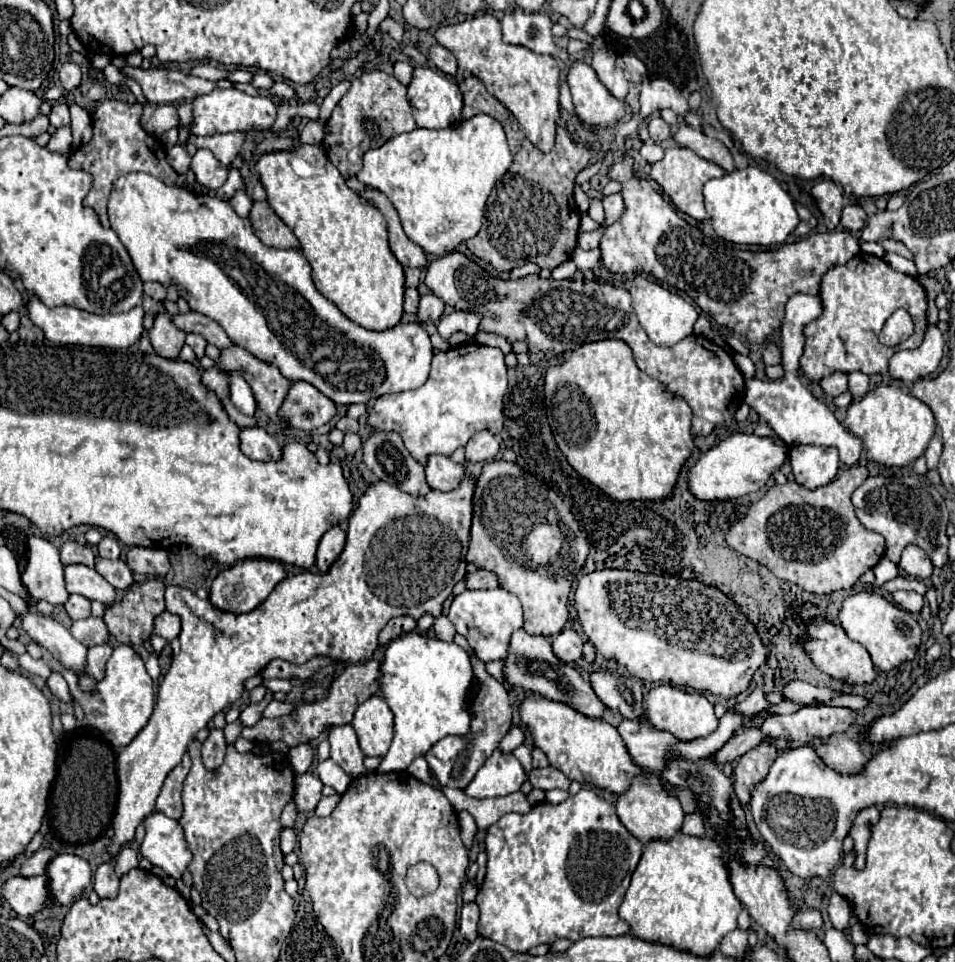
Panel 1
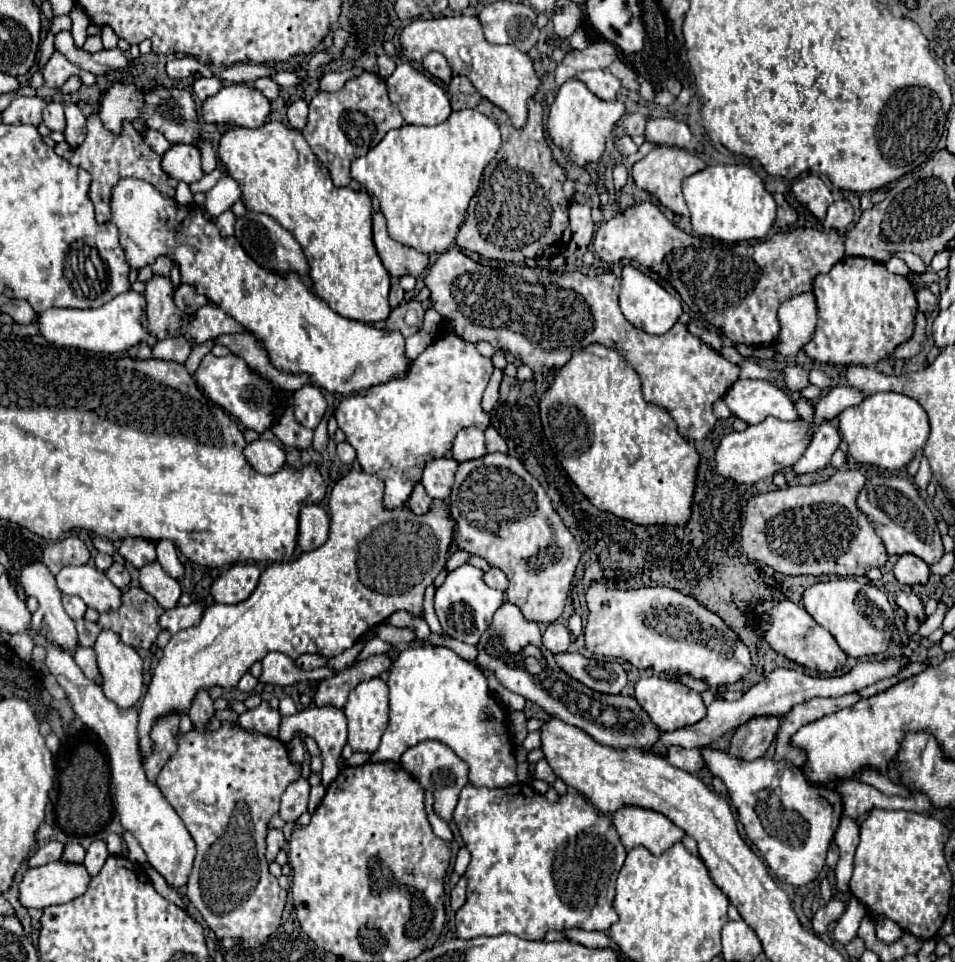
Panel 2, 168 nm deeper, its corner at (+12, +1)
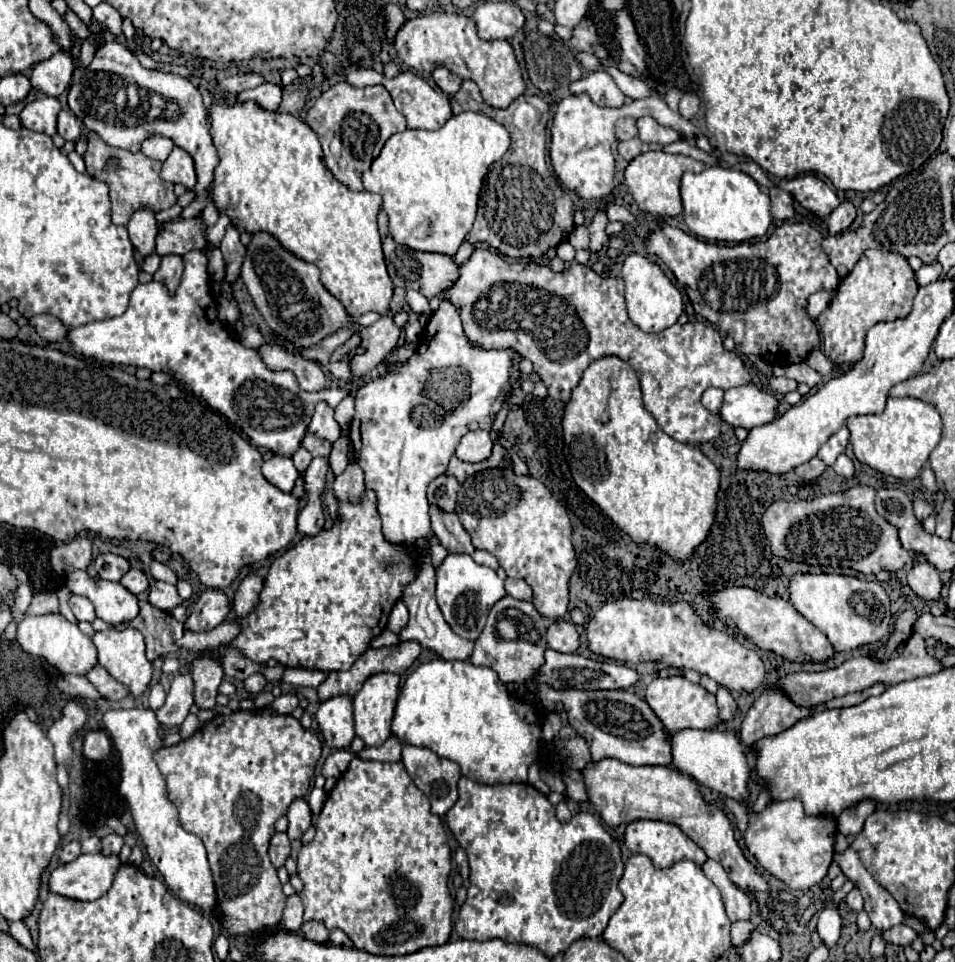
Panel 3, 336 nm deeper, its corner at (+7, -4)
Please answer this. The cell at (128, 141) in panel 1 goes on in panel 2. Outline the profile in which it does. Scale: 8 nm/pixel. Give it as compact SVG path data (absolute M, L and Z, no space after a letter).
M93 113L93 115L87 119L87 137L85 137L85 141L75 149L75 153L73 153L73 157L69 159L69 163L71 163L71 165L79 165L79 167L83 167L85 171L89 171L89 173L93 175L89 197L91 197L91 201L93 201L93 205L95 205L95 217L97 217L99 223L105 223L105 221L111 219L111 205L109 205L109 203L111 203L111 189L119 183L119 179L125 179L125 177L143 179L143 181L151 183L155 189L159 189L159 193L163 193L163 195L173 195L173 189L167 185L167 179L169 179L169 177L167 177L167 173L161 169L161 157L145 145L141 133L135 131L131 123L125 125L121 137L115 137L115 135L111 135L111 133L103 127L99 115Z

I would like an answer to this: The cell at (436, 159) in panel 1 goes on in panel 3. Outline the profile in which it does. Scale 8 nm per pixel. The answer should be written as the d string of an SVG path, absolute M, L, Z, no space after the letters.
M476 112L452 116L440 130L404 130L394 134L370 172L362 174L364 188L378 192L390 218L390 234L412 250L452 256L472 230L478 196L488 168L510 146L510 134L498 122Z

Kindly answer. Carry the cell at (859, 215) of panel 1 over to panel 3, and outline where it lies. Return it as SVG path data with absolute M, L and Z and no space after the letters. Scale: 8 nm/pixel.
M842 202L830 216L828 216L828 232L830 234L838 234L842 230L846 230L856 218L856 208L850 202Z

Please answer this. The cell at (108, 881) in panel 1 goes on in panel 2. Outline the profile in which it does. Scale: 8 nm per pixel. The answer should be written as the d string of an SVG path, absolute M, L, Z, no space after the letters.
M93 841L87 849L87 855L85 855L85 861L83 865L87 867L89 875L97 875L105 863L105 859L109 857L109 851L107 851L107 843L105 841Z

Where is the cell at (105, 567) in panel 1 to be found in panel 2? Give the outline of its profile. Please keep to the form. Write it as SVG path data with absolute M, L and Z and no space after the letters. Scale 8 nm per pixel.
M113 563L113 565L105 571L105 575L107 575L109 581L111 581L113 585L117 585L119 589L125 589L125 587L131 583L131 575L129 575L129 571L125 569L125 565L121 565L121 563Z

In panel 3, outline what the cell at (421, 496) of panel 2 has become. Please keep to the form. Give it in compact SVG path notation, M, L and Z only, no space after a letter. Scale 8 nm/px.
M430 504L430 522L432 532L438 536L440 544L448 550L448 554L472 554L474 546L470 542L470 534L460 524L458 514L448 514L438 506Z

